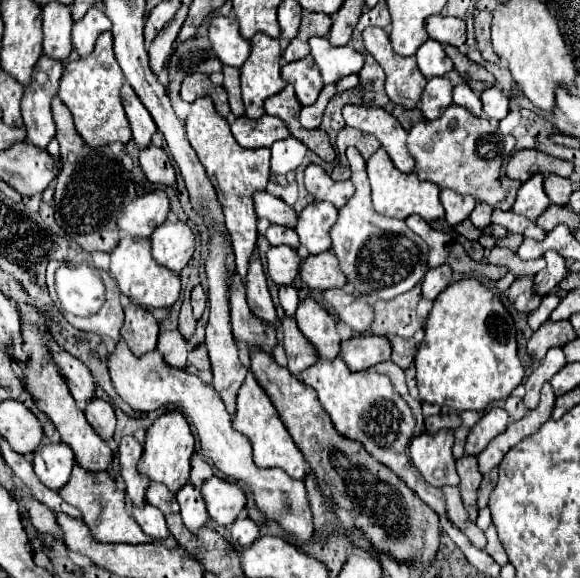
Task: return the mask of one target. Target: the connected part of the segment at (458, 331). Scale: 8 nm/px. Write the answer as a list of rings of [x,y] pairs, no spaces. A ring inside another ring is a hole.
[[[463,278],[459,282],[449,284],[433,302],[425,324],[425,340],[421,342],[415,354],[417,368],[417,388],[419,400],[437,404],[449,412],[475,410],[485,412],[485,408],[495,400],[505,400],[513,388],[517,388],[523,380],[523,366],[517,358],[517,340],[513,320],[501,300],[483,284],[473,278]],[[499,362],[505,362],[505,372],[499,368]]]

